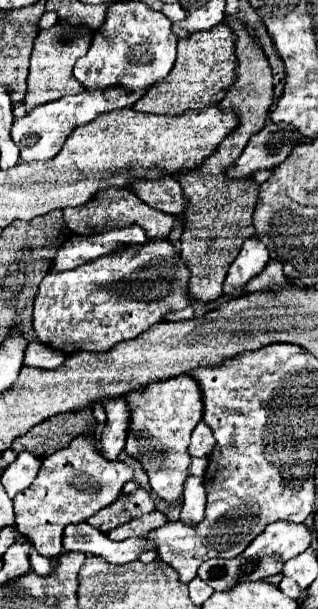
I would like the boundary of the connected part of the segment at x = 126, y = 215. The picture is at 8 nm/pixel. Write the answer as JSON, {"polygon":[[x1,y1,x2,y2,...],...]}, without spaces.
{"polygon":[[110,187,108,191,100,191,100,195,96,195,94,203,86,203,84,207,64,209,64,223,76,235,98,235,100,231,112,231,116,227,132,227,132,225,138,225,152,239,156,239,156,237,166,239,168,233,172,231,172,227,176,225,176,221,174,221,172,215,148,207,132,191,128,191,128,189,116,189,116,187]]}

